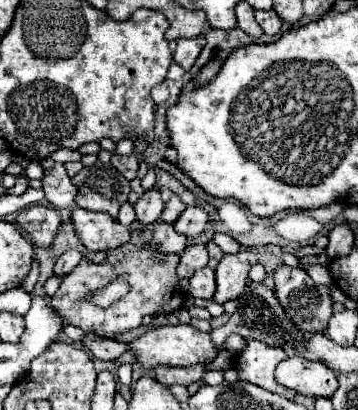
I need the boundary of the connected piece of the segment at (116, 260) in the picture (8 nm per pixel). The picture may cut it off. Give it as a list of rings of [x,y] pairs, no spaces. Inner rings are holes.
[[[132,233],[132,239],[118,249],[108,251],[108,261],[102,265],[96,265],[92,261],[86,261],[86,257],[74,267],[70,275],[62,279],[60,289],[52,297],[52,307],[66,319],[66,323],[86,331],[96,333],[98,337],[116,339],[120,333],[136,329],[142,325],[142,319],[146,315],[160,315],[160,313],[172,313],[184,305],[182,291],[178,285],[178,267],[180,255],[160,255],[150,249],[148,241],[140,237],[140,233]],[[112,277],[124,277],[130,285],[130,291],[118,299],[108,309],[100,309],[88,301],[84,301],[84,295],[94,289],[102,289]]]

